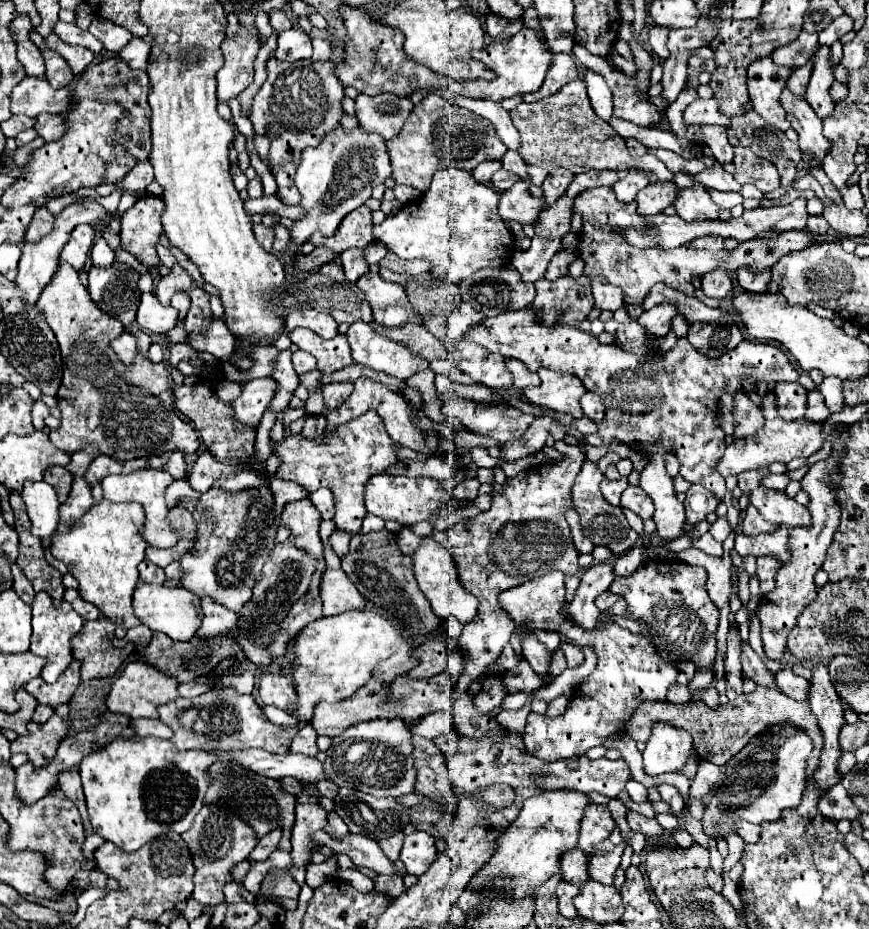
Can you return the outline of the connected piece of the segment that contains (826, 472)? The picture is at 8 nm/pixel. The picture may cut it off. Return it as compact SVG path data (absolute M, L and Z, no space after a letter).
M848 432L842 434L834 442L834 454L824 460L816 462L814 466L808 468L806 476L802 478L802 490L808 492L810 496L810 514L814 518L810 530L792 530L790 540L788 540L788 552L790 552L790 562L782 566L778 572L778 582L776 590L768 592L762 598L762 604L758 606L758 618L760 618L760 630L762 630L762 642L764 642L764 652L770 660L780 660L784 650L786 650L786 640L790 630L796 626L798 614L814 600L816 596L816 586L814 586L814 574L822 568L822 562L826 558L826 550L832 542L832 534L838 528L838 502L834 502L834 494L830 494L830 482L838 478L838 458L844 454L844 442L848 438Z

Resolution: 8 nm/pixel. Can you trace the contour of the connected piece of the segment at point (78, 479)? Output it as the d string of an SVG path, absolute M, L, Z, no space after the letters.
M74 476L70 496L58 510L58 514L60 514L60 524L58 526L72 526L74 522L78 522L78 518L82 518L82 514L90 506L92 506L92 494L90 494L90 488L88 488L86 480L82 476Z

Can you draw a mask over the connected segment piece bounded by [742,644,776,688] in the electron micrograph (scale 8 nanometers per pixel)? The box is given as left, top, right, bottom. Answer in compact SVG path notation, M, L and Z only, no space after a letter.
M750 644L742 646L742 674L760 686L776 688L775 673L766 667L762 658L750 648Z

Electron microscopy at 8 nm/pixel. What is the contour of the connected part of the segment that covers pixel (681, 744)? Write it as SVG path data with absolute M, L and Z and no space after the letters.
M654 722L644 750L646 774L664 774L682 768L692 754L692 736L666 722Z

